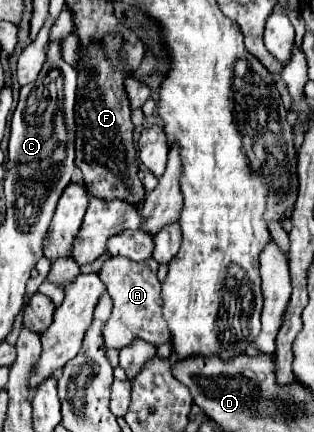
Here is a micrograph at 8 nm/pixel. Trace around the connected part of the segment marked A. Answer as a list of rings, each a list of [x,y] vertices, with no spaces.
[[[113,257],[107,259],[99,271],[99,277],[103,279],[109,297],[113,299],[113,311],[103,327],[103,343],[105,349],[117,349],[131,345],[135,339],[143,339],[147,343],[153,343],[159,347],[167,341],[169,329],[163,319],[163,299],[159,299],[159,287],[157,281],[157,261],[145,259],[145,261],[131,261],[125,257]]]

